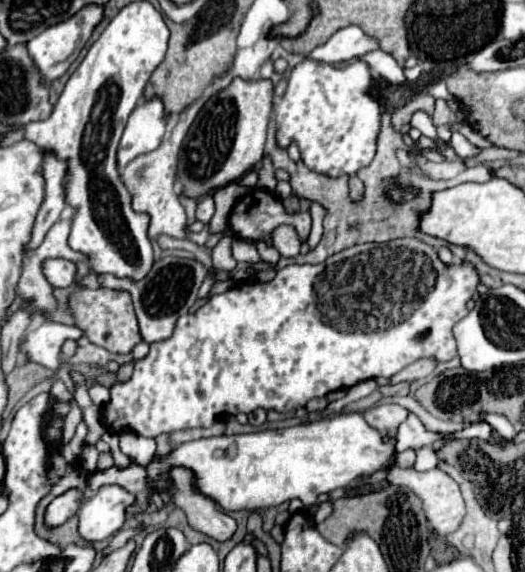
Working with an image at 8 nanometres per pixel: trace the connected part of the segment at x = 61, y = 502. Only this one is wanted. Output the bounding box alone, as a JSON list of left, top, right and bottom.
[46,490,80,526]

